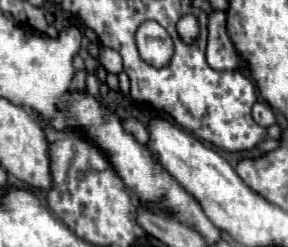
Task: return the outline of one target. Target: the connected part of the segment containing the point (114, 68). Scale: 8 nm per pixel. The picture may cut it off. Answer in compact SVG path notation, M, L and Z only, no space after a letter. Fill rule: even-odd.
M101 46L99 62L105 66L107 72L113 72L113 74L119 74L119 72L123 70L123 64L121 64L121 56L119 56L119 52L115 52L115 50L111 50L111 48L103 48L103 46Z

